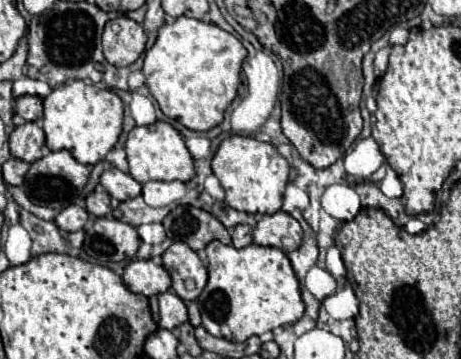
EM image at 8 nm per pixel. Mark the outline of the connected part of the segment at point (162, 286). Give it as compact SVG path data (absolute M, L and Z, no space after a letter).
M152 260L130 262L124 270L122 280L128 286L128 290L132 290L134 294L144 294L144 296L154 296L154 294L166 292L172 284L166 268L154 264Z

